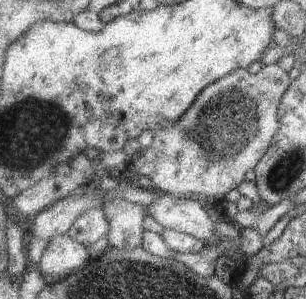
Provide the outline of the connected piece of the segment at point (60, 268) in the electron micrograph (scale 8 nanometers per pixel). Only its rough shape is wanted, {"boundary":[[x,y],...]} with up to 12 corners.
{"boundary":[[59,235],[38,268],[63,280],[90,261],[84,244]]}

